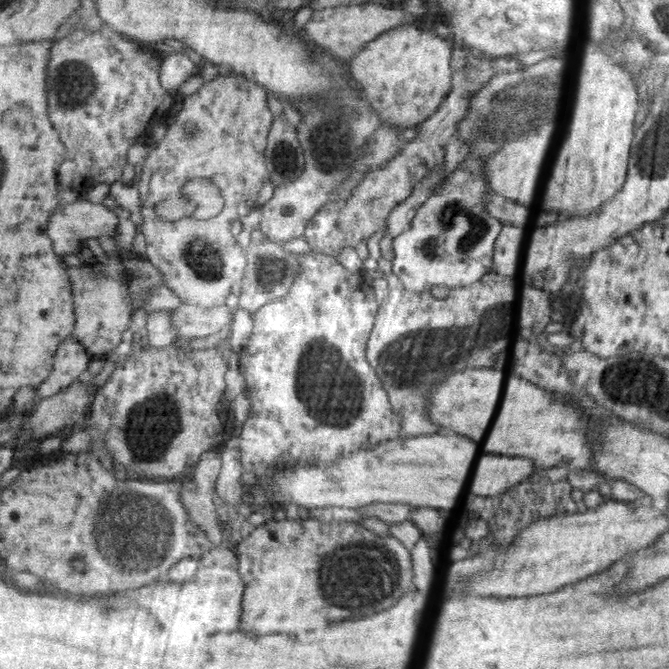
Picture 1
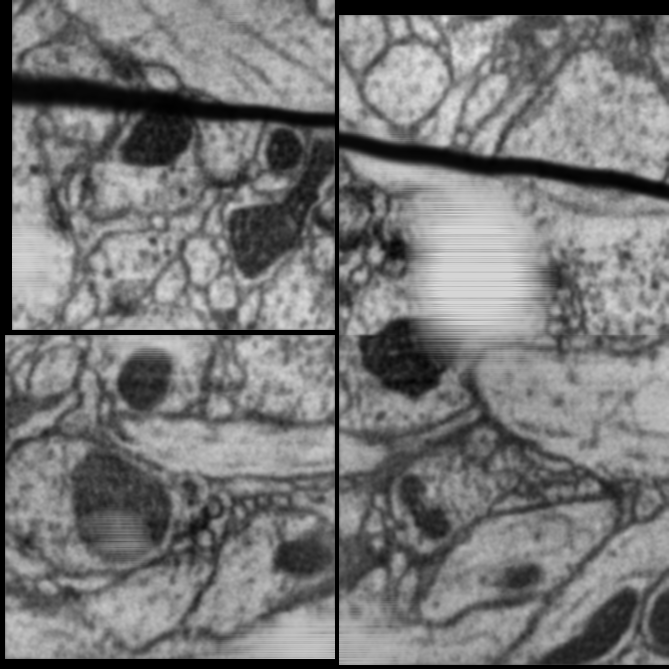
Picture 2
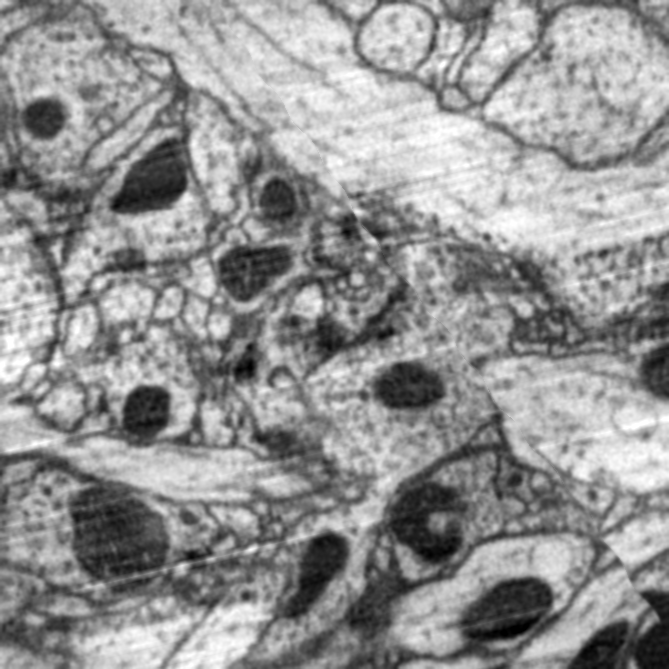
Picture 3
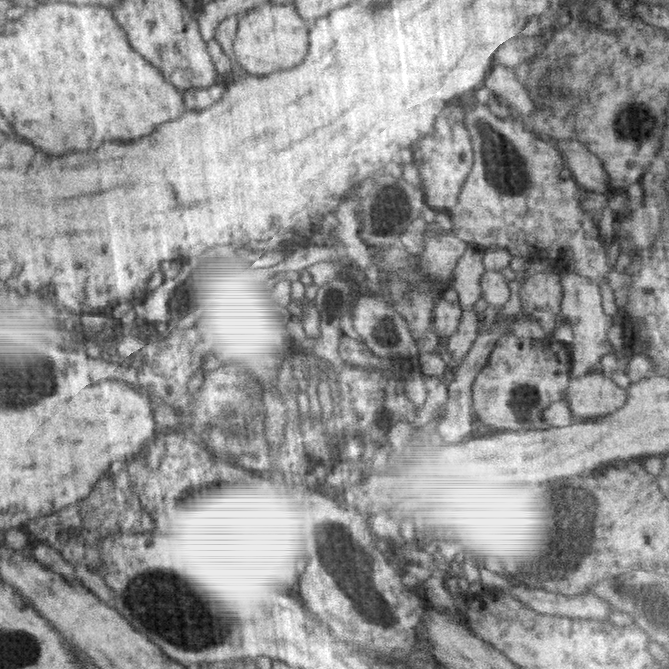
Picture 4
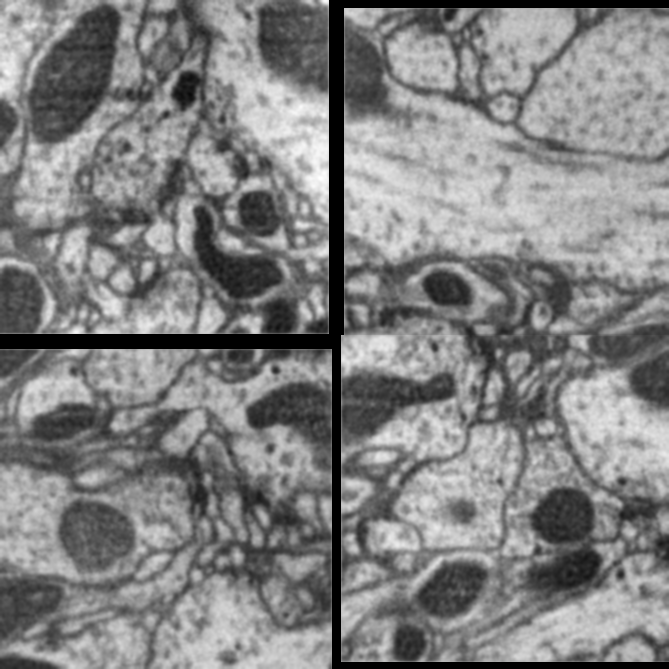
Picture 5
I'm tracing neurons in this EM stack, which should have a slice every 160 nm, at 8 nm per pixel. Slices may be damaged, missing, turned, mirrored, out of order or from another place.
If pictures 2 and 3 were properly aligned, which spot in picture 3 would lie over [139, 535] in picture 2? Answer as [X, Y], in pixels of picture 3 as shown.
[144, 565]

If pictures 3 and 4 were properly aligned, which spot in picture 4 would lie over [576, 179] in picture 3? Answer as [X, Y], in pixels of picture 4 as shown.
[96, 182]

